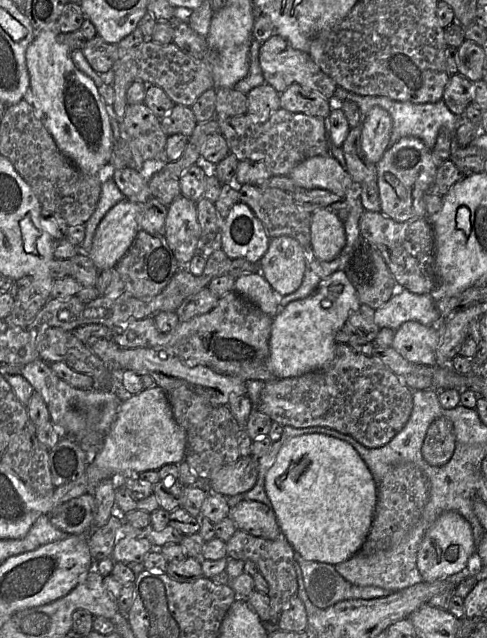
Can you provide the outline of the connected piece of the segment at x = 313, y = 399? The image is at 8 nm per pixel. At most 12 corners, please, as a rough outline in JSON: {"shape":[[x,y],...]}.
{"shape":[[337,343],[323,369],[265,382],[255,409],[389,443],[413,391]]}

